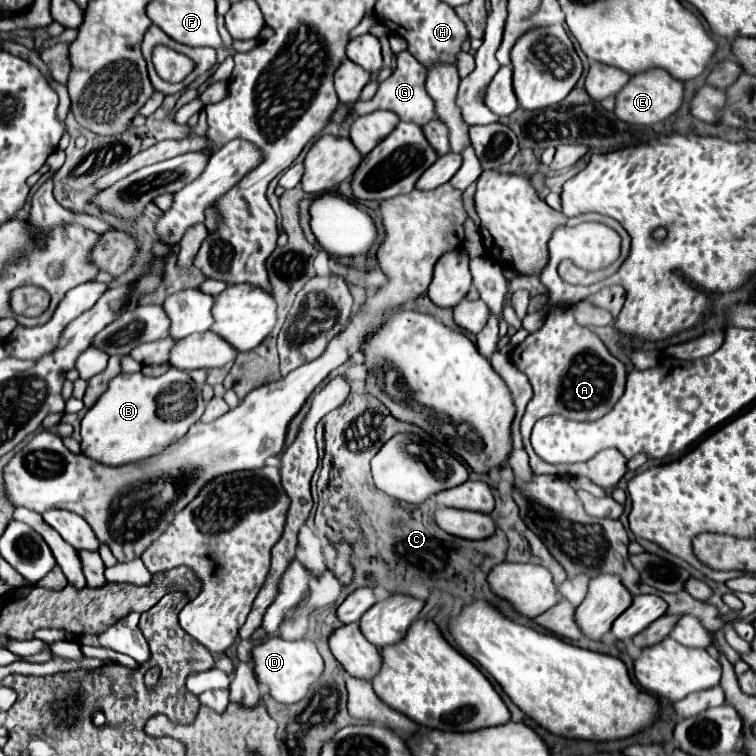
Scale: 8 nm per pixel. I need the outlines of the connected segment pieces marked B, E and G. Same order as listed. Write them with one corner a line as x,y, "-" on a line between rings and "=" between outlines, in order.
171,367
161,377
119,373
81,421
81,451
105,465
141,461
181,439
189,427
201,419
203,411
205,401
201,397
201,387
195,385
185,371
=
647,69
643,73
633,75
627,85
615,97
615,115
627,123
635,125
653,125
657,121
665,121
671,117
683,101
683,83
673,79
663,69
=
403,51
397,55
395,71
379,85
379,91
375,93
375,97
371,101
357,101
353,107
353,113
367,115
367,113
373,113
375,109
389,109
397,113
401,121
413,121
415,125
425,125
435,117
435,111
433,111
435,103
425,91
425,77
427,77
427,69
409,51

